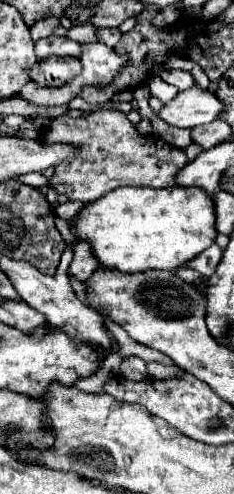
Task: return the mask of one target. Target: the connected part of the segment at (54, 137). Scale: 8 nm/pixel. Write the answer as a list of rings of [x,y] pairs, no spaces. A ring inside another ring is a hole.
[[[108,109],[108,111],[96,111],[88,117],[72,119],[68,115],[56,117],[50,123],[50,135],[48,127],[42,135],[44,143],[78,143],[82,147],[78,159],[70,159],[70,163],[58,163],[54,177],[50,179],[50,185],[58,191],[68,195],[72,201],[84,201],[92,203],[106,195],[112,189],[134,185],[134,187],[174,187],[176,175],[182,167],[190,163],[188,155],[174,147],[164,143],[158,137],[142,137],[136,127],[128,121],[124,111]]]

